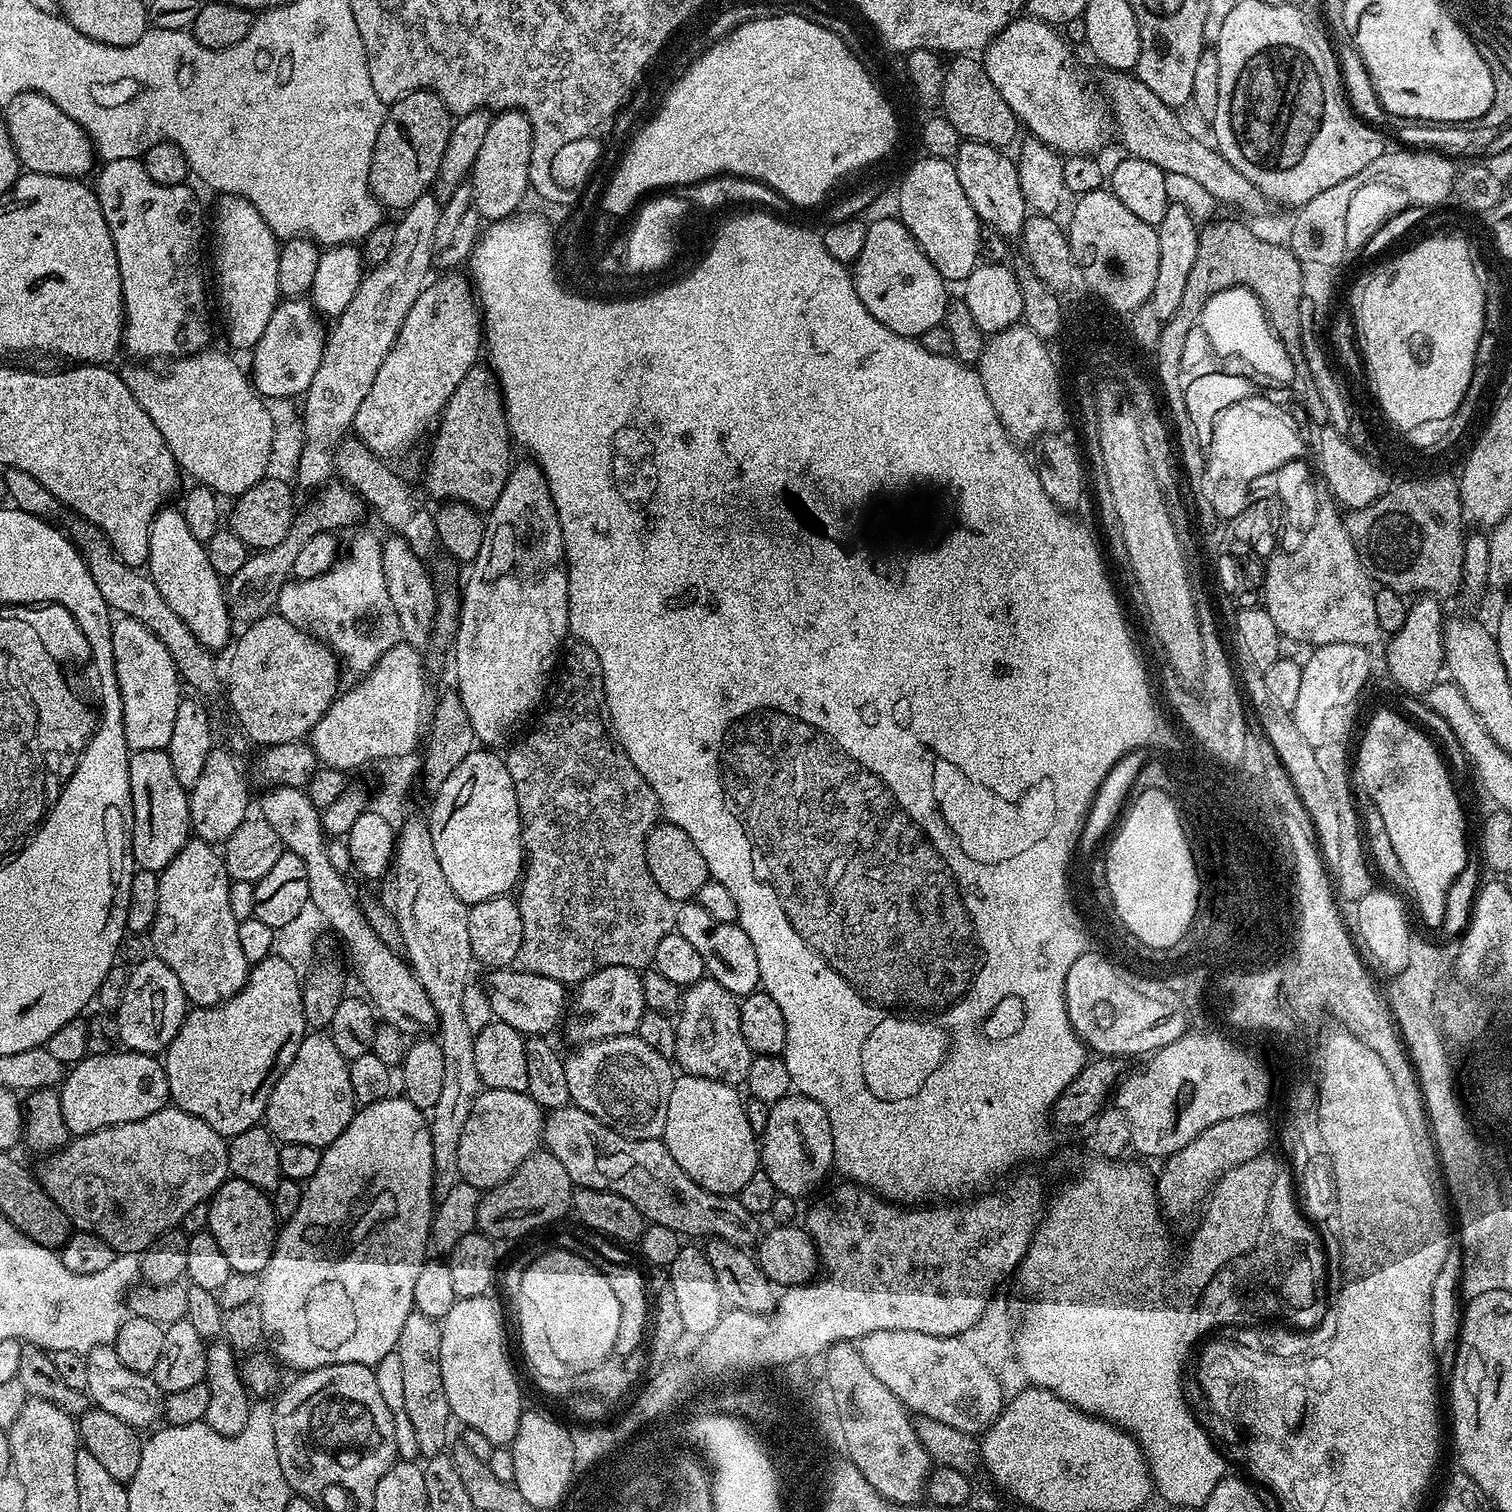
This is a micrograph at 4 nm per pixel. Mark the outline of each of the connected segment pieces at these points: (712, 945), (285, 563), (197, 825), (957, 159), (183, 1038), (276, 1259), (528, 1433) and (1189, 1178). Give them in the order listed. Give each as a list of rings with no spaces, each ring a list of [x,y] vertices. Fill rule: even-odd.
[[[684,902],[676,910],[675,931],[680,932],[686,942],[691,942],[694,950],[698,950],[705,973],[726,986],[726,990],[730,990],[737,998],[749,996],[761,987],[758,954],[754,954],[754,942],[750,942],[750,934],[746,934],[746,930],[742,930],[739,923],[718,922],[718,918],[706,914],[702,906],[695,902]]]
[[[330,482],[323,485],[318,491],[314,502],[305,511],[304,509],[297,515],[293,524],[291,534],[289,534],[277,548],[257,551],[249,555],[248,560],[238,570],[238,574],[230,577],[226,584],[226,592],[229,597],[235,598],[240,591],[245,588],[248,592],[265,592],[268,598],[275,597],[280,588],[292,576],[294,558],[298,550],[309,540],[320,532],[334,532],[351,522],[358,514],[359,499],[355,493],[345,488],[340,482]],[[336,483],[336,484],[335,484]]]
[[[213,747],[212,753],[206,758],[206,766],[202,766],[197,784],[187,793],[192,819],[191,831],[213,846],[223,845],[250,816],[248,788],[244,785],[244,778],[236,763],[237,757],[227,747]]]
[[[964,140],[954,157],[954,163],[958,182],[962,182],[962,190],[966,190],[966,198],[970,198],[970,206],[974,206],[977,218],[1005,238],[1016,238],[1024,225],[1026,205],[1016,160],[1004,155],[1008,154],[995,148],[993,144]]]
[[[273,954],[251,965],[248,980],[234,998],[215,1004],[212,1008],[193,1007],[185,1016],[178,1034],[163,1053],[162,1063],[168,1079],[168,1095],[175,1107],[194,1118],[202,1118],[206,1126],[225,1138],[242,1134],[264,1120],[264,1111],[278,1078],[294,1062],[298,1046],[302,1046],[309,1031],[303,1016],[301,981],[298,972],[288,962]]]
[[[389,1098],[387,1100],[379,1100],[373,1104],[363,1105],[357,1111],[356,1117],[350,1122],[350,1126],[346,1126],[346,1130],[342,1130],[342,1134],[338,1134],[338,1138],[334,1138],[334,1142],[328,1145],[320,1153],[320,1165],[318,1170],[314,1170],[314,1174],[303,1185],[304,1193],[302,1194],[302,1202],[298,1202],[298,1210],[294,1210],[294,1214],[290,1219],[283,1221],[282,1227],[279,1229],[276,1237],[276,1244],[272,1247],[272,1257],[270,1262],[265,1266],[263,1272],[259,1273],[260,1280],[260,1297],[258,1303],[260,1313],[262,1314],[262,1329],[265,1333],[272,1335],[272,1340],[276,1343],[275,1359],[281,1365],[296,1368],[297,1373],[312,1372],[316,1368],[322,1366],[330,1366],[331,1364],[367,1364],[375,1366],[382,1358],[386,1358],[386,1354],[396,1351],[396,1343],[398,1342],[398,1334],[402,1334],[402,1322],[406,1322],[406,1318],[414,1311],[412,1299],[414,1298],[414,1281],[418,1278],[418,1273],[422,1271],[426,1257],[430,1252],[430,1233],[432,1231],[432,1213],[434,1211],[434,1197],[432,1194],[432,1175],[434,1175],[434,1154],[430,1146],[430,1130],[428,1129],[428,1120],[425,1113],[413,1106],[409,1100],[403,1098]]]
[[[524,1410],[520,1413],[516,1436],[510,1447],[514,1454],[514,1483],[522,1498],[538,1510],[555,1509],[557,1496],[563,1493],[568,1477],[569,1461],[572,1460],[568,1437],[555,1429],[555,1421],[551,1417],[546,1418],[542,1412]]]
[[[1261,1113],[1235,1115],[1207,1127],[1174,1154],[1165,1157],[1163,1168],[1155,1179],[1156,1198],[1161,1215],[1172,1220],[1184,1220],[1200,1202],[1207,1199],[1215,1183],[1226,1172],[1254,1157],[1263,1155],[1272,1140],[1272,1128]]]

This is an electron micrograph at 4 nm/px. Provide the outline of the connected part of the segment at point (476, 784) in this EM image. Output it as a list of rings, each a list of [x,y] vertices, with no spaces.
[[[473,750],[466,754],[434,793],[432,816],[427,817],[442,874],[446,874],[450,890],[469,906],[511,893],[524,867],[514,782],[510,782],[507,763],[492,752],[495,751]]]

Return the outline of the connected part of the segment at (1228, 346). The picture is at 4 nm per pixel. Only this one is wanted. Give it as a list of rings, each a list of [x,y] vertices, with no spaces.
[[[1227,288],[1210,302],[1202,310],[1198,325],[1205,331],[1208,339],[1208,348],[1216,351],[1220,356],[1233,356],[1241,360],[1248,368],[1253,368],[1264,380],[1273,380],[1276,384],[1291,385],[1294,378],[1294,362],[1290,362],[1290,354],[1286,354],[1286,346],[1273,332],[1268,324],[1268,315],[1264,313],[1264,307],[1248,288]]]

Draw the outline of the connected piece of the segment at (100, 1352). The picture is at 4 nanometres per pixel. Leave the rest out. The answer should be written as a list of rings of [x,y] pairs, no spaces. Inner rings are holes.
[[[100,1344],[97,1348],[92,1348],[83,1357],[83,1364],[86,1368],[85,1389],[88,1399],[95,1407],[101,1408],[106,1414],[114,1414],[115,1417],[128,1423],[137,1430],[151,1429],[162,1416],[162,1393],[160,1388],[152,1381],[151,1375],[143,1372],[135,1372],[122,1366],[122,1358],[118,1358],[115,1347],[112,1344]]]

